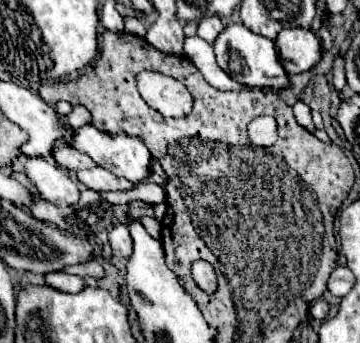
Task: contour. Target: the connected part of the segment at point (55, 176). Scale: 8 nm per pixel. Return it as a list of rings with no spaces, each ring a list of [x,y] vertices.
[[[29,158],[25,164],[25,174],[45,200],[57,206],[77,204],[81,192],[69,178],[69,172],[57,164],[47,162],[45,158]]]

